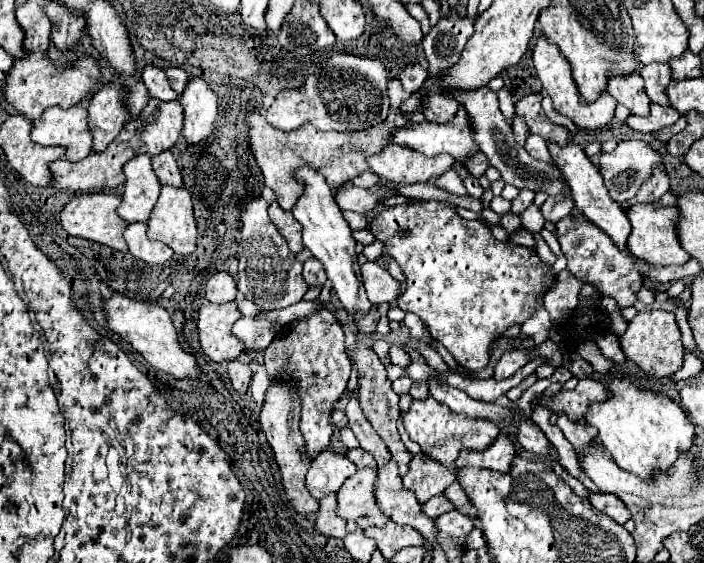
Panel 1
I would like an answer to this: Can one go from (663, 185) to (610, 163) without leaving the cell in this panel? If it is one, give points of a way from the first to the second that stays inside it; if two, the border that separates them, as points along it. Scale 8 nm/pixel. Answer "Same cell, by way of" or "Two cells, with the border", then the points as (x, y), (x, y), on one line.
Two cells, with the border (629, 203), (645, 185), (645, 182), (653, 176), (656, 167), (666, 171)

